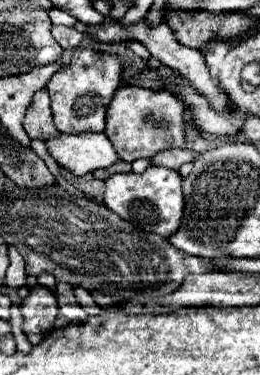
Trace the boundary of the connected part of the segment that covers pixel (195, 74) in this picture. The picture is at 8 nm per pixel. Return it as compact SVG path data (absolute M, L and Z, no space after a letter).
M77 22L77 24L75 24L75 28L77 28L79 32L87 32L87 30L89 30L89 32L91 32L97 40L101 40L101 42L139 40L141 44L145 44L145 46L147 46L147 50L151 52L151 56L155 56L155 58L159 58L159 60L161 60L161 64L165 64L165 66L169 66L169 68L177 70L179 74L183 74L183 76L191 82L191 86L193 86L193 88L197 88L201 96L205 96L205 100L211 104L211 108L213 108L215 112L231 112L231 100L227 100L227 94L223 92L223 88L217 88L217 84L211 80L209 68L205 66L205 60L203 60L203 52L199 52L199 50L195 50L195 48L187 48L187 46L179 44L179 42L175 40L175 36L173 36L173 32L171 32L171 28L169 28L167 24L163 24L163 22L161 22L159 26L149 28L145 22L139 22L139 24L135 24L135 26L129 26L129 28L125 28L125 26L121 26L121 24L111 24L111 26L107 26L107 28L95 28L95 26L87 28L87 24Z

